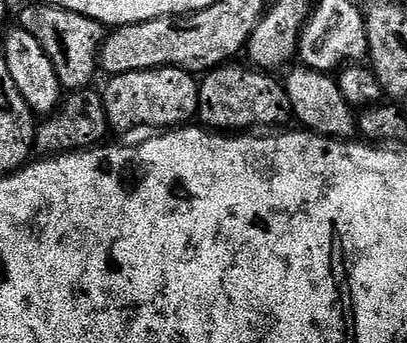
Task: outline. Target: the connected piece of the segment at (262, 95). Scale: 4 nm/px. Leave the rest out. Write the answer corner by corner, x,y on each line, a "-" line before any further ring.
223,64
212,69
198,82
197,117
218,132
246,132
257,122
262,126
276,125
282,118
282,110
284,114
290,108
285,85
257,69
245,70
234,65

